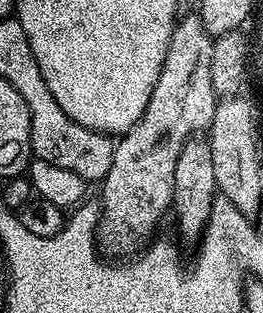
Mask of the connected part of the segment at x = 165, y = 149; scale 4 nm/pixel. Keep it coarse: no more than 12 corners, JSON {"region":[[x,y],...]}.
{"region":[[171,33],[145,115],[115,141],[97,237],[138,254],[172,208],[177,155],[210,130],[211,34]]}

